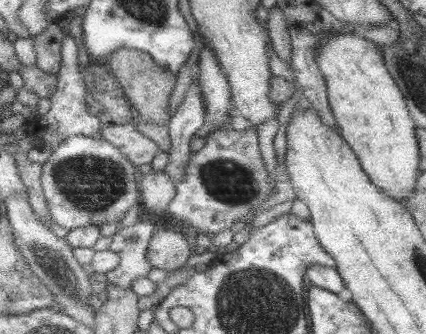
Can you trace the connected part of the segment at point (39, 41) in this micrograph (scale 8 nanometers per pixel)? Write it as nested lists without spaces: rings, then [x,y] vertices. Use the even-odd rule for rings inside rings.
[[[57,21],[50,23],[50,27],[34,38],[34,47],[38,57],[37,66],[50,74],[59,74],[62,69],[62,43],[64,43],[62,28]]]

